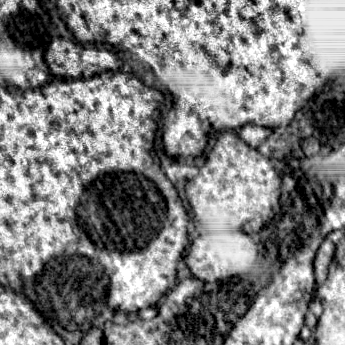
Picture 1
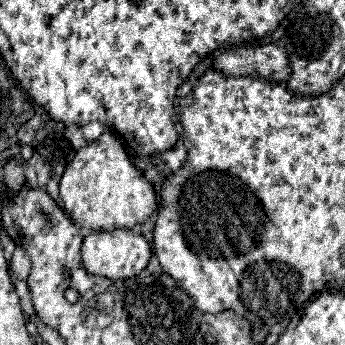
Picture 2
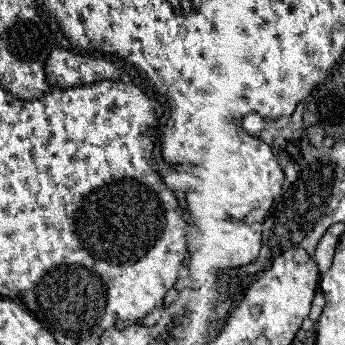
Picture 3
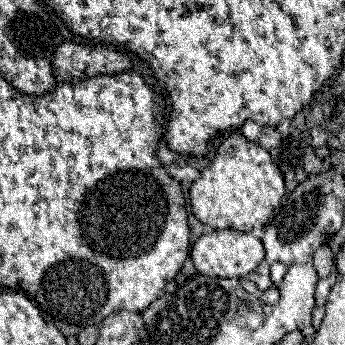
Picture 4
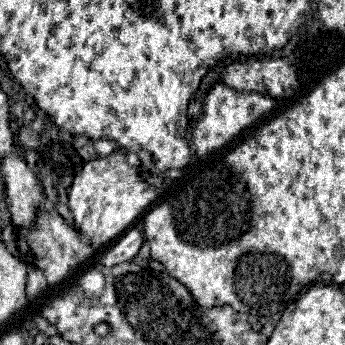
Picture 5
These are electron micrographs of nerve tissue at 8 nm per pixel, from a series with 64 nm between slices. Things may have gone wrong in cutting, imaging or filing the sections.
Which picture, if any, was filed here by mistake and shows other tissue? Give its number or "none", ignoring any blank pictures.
none

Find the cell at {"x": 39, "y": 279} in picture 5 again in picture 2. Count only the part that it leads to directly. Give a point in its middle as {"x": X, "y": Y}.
{"x": 20, "y": 264}

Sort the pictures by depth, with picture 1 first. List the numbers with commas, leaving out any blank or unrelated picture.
1, 3, 4, 2, 5

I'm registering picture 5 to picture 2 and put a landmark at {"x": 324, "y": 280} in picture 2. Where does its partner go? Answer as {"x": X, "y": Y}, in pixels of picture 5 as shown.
{"x": 317, "y": 271}

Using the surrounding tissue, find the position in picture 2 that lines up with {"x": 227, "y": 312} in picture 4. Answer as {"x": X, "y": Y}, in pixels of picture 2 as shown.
{"x": 117, "y": 312}

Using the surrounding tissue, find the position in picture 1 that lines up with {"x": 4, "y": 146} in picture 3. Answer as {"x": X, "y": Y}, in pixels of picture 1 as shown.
{"x": 6, "y": 137}

